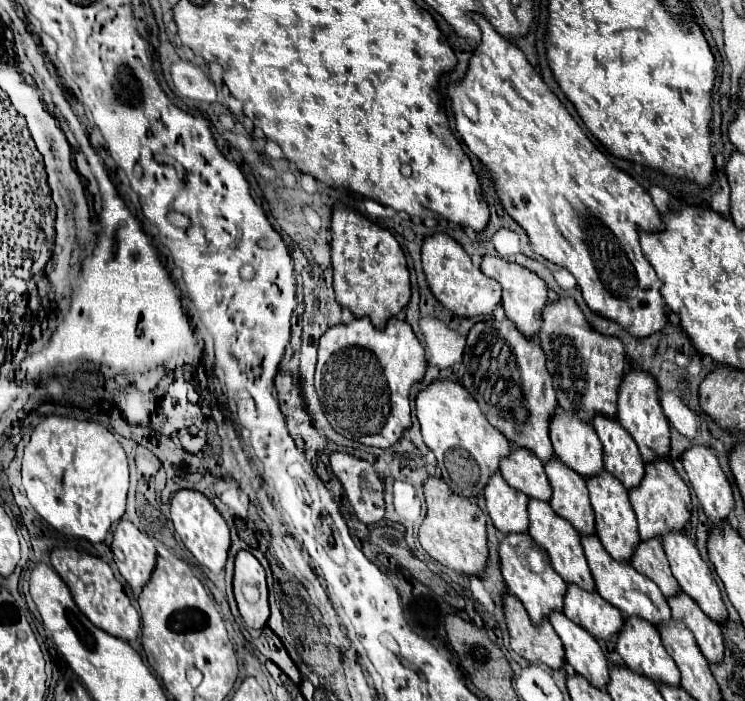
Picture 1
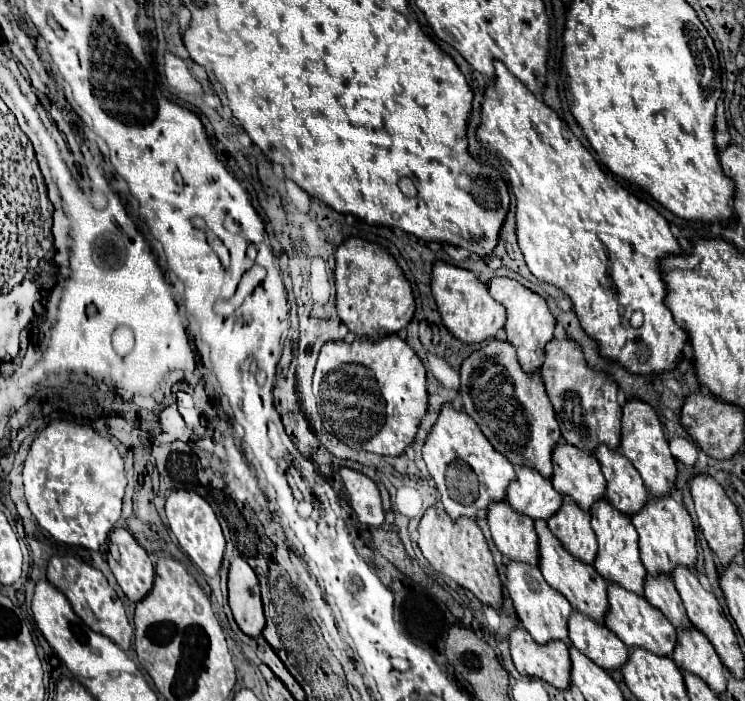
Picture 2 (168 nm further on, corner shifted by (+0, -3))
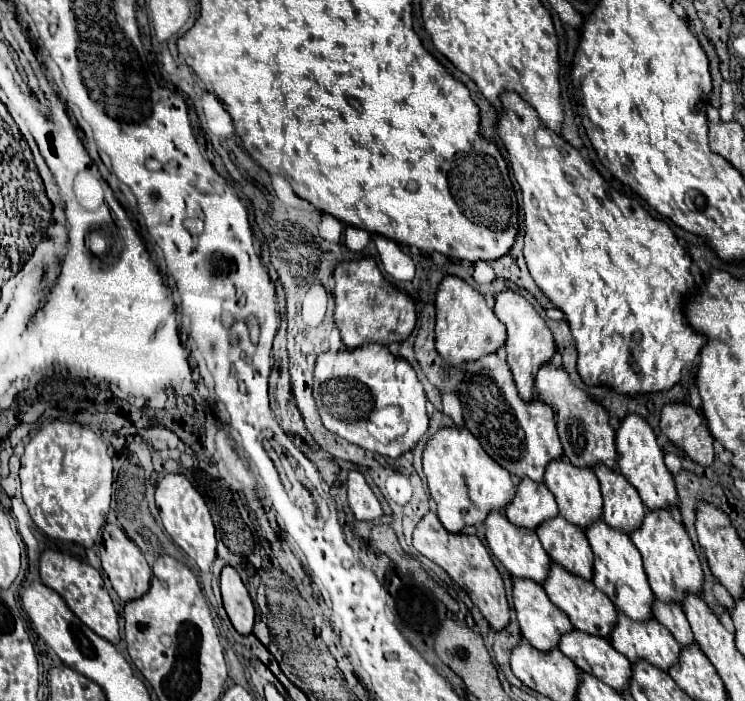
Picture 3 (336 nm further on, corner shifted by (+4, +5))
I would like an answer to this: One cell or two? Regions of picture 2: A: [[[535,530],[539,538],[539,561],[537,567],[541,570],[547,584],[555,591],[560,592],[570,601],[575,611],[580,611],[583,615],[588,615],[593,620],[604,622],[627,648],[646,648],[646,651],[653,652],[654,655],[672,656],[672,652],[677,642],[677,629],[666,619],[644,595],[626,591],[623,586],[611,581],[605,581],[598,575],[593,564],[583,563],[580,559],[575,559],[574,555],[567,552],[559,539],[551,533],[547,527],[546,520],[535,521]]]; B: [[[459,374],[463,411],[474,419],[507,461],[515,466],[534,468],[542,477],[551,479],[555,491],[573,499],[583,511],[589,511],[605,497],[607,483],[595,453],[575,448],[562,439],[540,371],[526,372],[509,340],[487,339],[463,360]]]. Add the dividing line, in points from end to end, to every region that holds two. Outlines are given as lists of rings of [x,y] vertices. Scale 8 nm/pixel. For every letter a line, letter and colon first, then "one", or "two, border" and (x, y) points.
A: two, border (606, 581), (607, 607), (603, 615), (603, 621)
B: two, border (561, 438), (552, 449), (551, 478)

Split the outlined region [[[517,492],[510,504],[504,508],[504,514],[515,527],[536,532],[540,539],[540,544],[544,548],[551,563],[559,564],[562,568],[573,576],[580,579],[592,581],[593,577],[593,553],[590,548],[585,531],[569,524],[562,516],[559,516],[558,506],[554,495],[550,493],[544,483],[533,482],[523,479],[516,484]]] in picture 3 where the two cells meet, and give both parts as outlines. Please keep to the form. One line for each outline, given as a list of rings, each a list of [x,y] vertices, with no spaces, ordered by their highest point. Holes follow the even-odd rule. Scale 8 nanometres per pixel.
[[[523,479],[516,484],[517,492],[504,514],[515,527],[536,531],[541,524],[559,516],[554,495],[544,483]]]
[[[555,516],[536,528],[540,544],[551,563],[559,564],[573,576],[592,581],[593,553],[585,531]]]

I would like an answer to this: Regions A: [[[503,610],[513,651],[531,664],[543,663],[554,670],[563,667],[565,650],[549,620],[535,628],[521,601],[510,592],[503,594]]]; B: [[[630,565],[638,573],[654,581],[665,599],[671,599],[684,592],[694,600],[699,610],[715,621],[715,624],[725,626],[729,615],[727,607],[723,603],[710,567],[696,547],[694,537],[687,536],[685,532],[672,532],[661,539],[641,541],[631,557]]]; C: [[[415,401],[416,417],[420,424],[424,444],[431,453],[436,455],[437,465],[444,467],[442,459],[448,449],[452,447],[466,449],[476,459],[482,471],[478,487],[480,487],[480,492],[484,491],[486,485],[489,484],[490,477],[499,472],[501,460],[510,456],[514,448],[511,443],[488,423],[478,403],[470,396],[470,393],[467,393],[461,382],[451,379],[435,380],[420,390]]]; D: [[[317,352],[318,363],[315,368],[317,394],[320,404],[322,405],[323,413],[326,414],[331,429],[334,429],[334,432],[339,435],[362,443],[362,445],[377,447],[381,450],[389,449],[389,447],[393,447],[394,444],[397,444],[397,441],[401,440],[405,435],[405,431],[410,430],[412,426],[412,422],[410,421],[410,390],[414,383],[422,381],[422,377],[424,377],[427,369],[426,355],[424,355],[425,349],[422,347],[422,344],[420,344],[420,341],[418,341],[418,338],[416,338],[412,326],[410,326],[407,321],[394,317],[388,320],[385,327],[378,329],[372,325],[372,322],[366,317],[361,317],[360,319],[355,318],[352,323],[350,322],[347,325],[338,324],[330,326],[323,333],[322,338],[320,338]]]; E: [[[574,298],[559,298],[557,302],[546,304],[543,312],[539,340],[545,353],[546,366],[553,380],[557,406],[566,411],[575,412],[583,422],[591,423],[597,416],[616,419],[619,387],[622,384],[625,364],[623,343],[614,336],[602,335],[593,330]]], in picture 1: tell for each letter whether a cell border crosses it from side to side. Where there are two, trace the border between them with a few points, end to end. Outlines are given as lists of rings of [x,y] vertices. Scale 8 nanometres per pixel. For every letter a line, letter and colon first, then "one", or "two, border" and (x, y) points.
A: one
B: two, border (661, 539), (660, 541), (671, 574), (677, 581), (681, 591)
C: one
D: one
E: one

